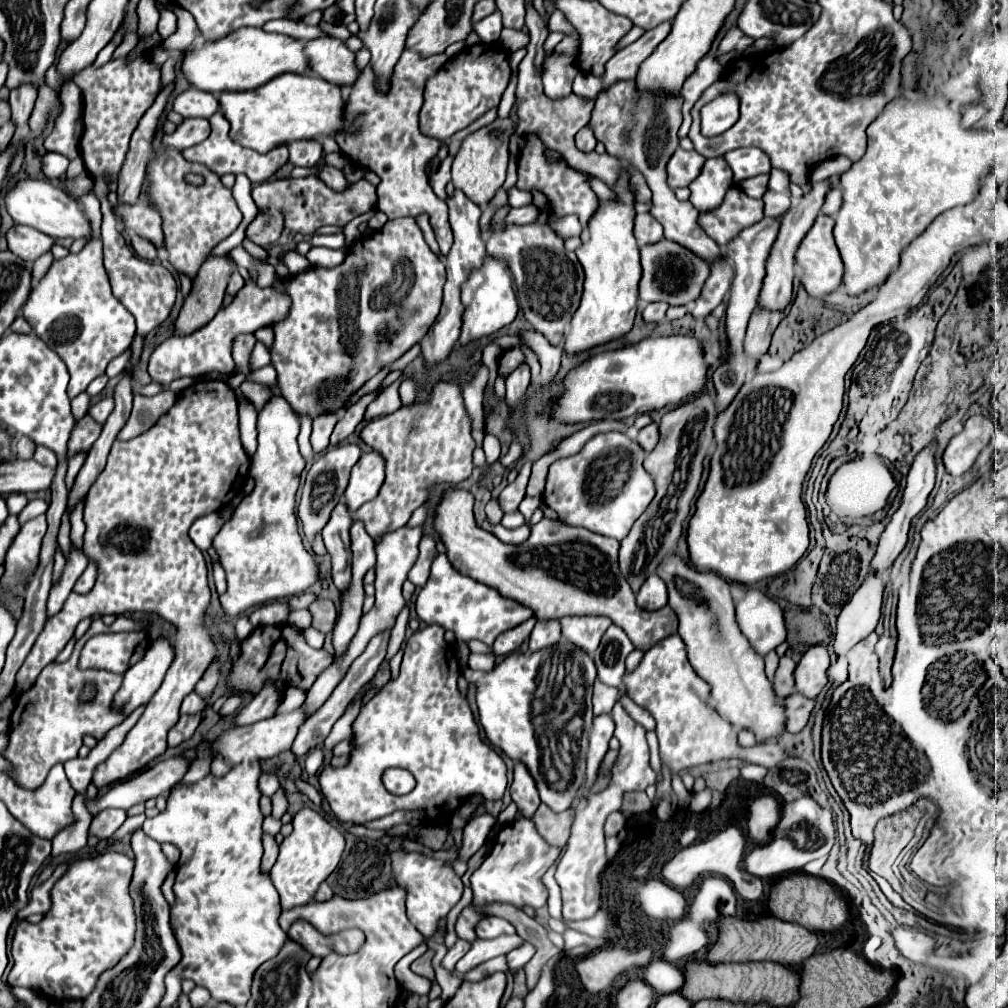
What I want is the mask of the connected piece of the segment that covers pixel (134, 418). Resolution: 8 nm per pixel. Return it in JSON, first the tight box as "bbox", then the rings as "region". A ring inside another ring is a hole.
{"bbox":[117,389,177,441],"region":[[[165,389],[153,397],[135,395],[131,417],[129,417],[127,425],[121,429],[117,439],[129,441],[129,439],[141,435],[143,431],[151,429],[159,421],[159,417],[165,415],[175,405],[175,399],[177,399],[177,395],[169,389]]]}

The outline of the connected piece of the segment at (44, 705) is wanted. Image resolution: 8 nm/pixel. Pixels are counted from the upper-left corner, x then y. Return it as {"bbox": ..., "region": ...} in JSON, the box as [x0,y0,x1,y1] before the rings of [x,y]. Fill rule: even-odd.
{"bbox":[3,615,151,789],"region":[[[123,615],[113,625],[105,625],[101,617],[95,617],[89,631],[75,643],[73,655],[65,663],[47,665],[37,677],[35,685],[17,697],[17,703],[11,715],[11,725],[9,725],[9,747],[3,753],[3,757],[7,757],[15,767],[13,771],[15,783],[27,789],[39,787],[55,763],[65,763],[78,756],[85,735],[91,735],[97,741],[101,741],[109,729],[123,723],[125,715],[115,713],[113,709],[113,699],[119,687],[123,685],[123,675],[107,673],[107,671],[79,671],[77,659],[85,641],[97,633],[147,631],[149,625],[151,621],[147,619],[135,621]],[[85,685],[95,687],[95,697],[89,703],[81,701],[81,693]]]}

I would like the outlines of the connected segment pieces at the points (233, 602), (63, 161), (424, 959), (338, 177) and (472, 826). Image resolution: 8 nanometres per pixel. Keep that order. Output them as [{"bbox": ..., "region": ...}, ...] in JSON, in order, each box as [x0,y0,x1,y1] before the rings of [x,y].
[{"bbox":[213,395,317,617],"region":[[[273,395],[259,411],[257,431],[259,447],[251,457],[255,489],[243,497],[231,521],[213,539],[213,547],[227,573],[227,591],[219,597],[227,617],[241,617],[253,607],[299,595],[317,581],[317,563],[305,551],[295,519],[295,493],[305,467],[297,447],[299,417],[283,397]]]},{"bbox":[43,153,69,179],"region":[[[47,153],[43,157],[43,171],[49,179],[63,175],[67,171],[67,165],[69,165],[69,159],[61,153]]]},{"bbox":[411,949,433,981],"region":[[[427,949],[419,959],[415,959],[415,961],[411,963],[411,971],[413,971],[413,973],[417,973],[417,975],[421,975],[421,977],[427,977],[427,979],[431,979],[431,981],[433,981],[431,957],[433,957],[433,951],[431,951],[431,949]]]},{"bbox":[317,163,347,191],"region":[[[323,163],[323,165],[317,169],[317,177],[319,177],[323,183],[327,183],[331,189],[335,189],[335,191],[343,191],[343,189],[347,187],[347,181],[345,181],[343,171],[339,171],[339,169],[335,169],[335,167],[327,165],[327,163]]]},{"bbox":[455,815,495,861],"region":[[[479,815],[475,819],[471,819],[465,827],[463,827],[463,841],[459,847],[455,847],[457,859],[467,861],[487,839],[491,827],[495,825],[495,817],[491,815]]]}]

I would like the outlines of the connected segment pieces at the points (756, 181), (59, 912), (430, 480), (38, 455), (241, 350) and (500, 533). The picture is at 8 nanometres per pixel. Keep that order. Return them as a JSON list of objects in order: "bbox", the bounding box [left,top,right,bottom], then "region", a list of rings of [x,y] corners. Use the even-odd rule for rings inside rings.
[{"bbox":[739,175,769,199],"region":[[[757,175],[757,177],[751,177],[747,181],[743,181],[739,187],[751,195],[753,199],[761,199],[763,193],[767,191],[767,183],[769,183],[769,175]]]},{"bbox":[11,851,135,1003],"region":[[[105,851],[97,857],[77,859],[67,865],[67,871],[61,879],[55,881],[49,897],[51,909],[45,913],[43,921],[31,925],[21,921],[13,935],[13,969],[11,969],[11,985],[13,987],[29,987],[45,997],[47,1003],[63,1003],[71,999],[85,999],[99,979],[99,975],[131,949],[135,939],[135,909],[133,899],[129,895],[129,883],[133,875],[133,861],[115,851]]]},{"bbox":[353,383,475,537],"region":[[[435,383],[433,389],[427,393],[425,401],[403,405],[399,411],[391,415],[369,421],[361,431],[361,441],[367,443],[371,449],[379,451],[387,459],[387,477],[379,497],[365,503],[361,509],[357,509],[353,513],[353,519],[361,519],[371,537],[385,535],[389,531],[403,527],[409,521],[411,513],[429,499],[429,493],[433,487],[457,485],[469,479],[473,471],[473,449],[475,449],[475,439],[471,435],[471,429],[473,429],[473,423],[465,409],[461,389],[453,383]]]},{"bbox":[33,445,59,467],"region":[[[37,445],[37,449],[35,449],[33,459],[35,459],[37,463],[49,465],[49,467],[57,467],[57,463],[59,463],[59,459],[57,459],[55,451],[51,451],[51,449],[47,449],[47,447],[39,447],[39,445]]]},{"bbox":[233,335,255,369],"region":[[[237,335],[235,337],[235,343],[233,343],[233,359],[237,359],[237,365],[247,369],[247,363],[249,363],[249,353],[255,345],[255,335]]]},{"bbox":[495,525,529,545],"region":[[[497,525],[495,527],[495,537],[501,539],[503,543],[517,545],[517,543],[525,543],[525,539],[529,537],[529,529],[527,529],[527,525],[521,525],[519,529],[503,529],[501,525]]]}]

